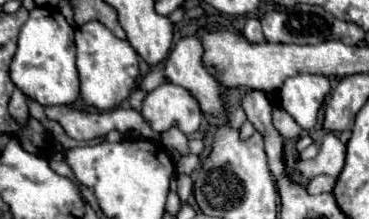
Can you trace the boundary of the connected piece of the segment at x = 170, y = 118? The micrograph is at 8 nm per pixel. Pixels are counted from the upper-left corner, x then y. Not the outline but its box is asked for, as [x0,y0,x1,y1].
[141,83,203,135]

